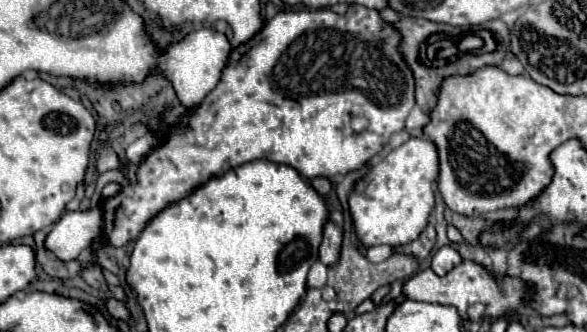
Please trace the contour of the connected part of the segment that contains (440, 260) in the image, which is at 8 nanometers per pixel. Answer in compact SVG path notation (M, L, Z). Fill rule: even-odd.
M443 246L433 254L433 262L431 268L435 270L435 274L447 274L447 270L455 268L461 262L461 256L457 250L453 250L451 246Z

